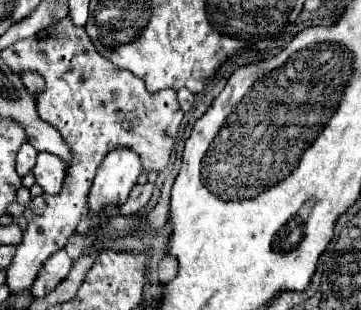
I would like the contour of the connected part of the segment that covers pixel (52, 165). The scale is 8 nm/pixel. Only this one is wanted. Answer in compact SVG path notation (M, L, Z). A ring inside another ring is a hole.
M38 153L36 165L32 169L36 183L50 195L56 195L62 189L66 177L66 161L54 157L52 153Z

